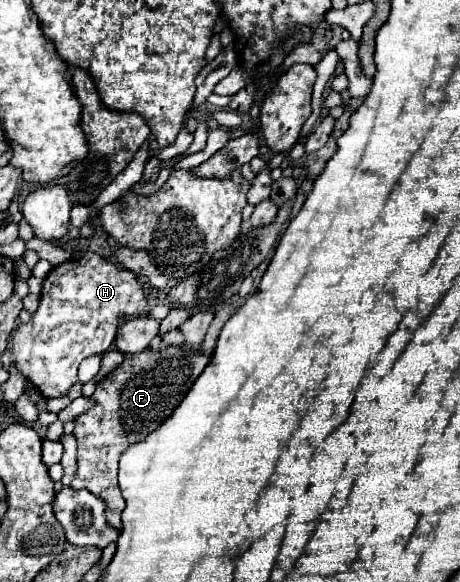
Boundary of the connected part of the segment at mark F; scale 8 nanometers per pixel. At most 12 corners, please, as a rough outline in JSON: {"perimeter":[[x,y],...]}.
{"perimeter":[[125,356],[75,420],[71,488],[123,526],[117,464],[181,404],[209,358]]}

